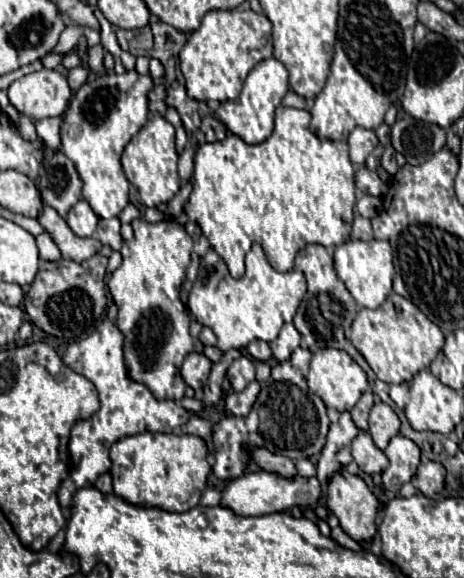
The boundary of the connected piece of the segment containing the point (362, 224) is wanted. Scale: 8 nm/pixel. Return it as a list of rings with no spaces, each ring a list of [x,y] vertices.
[[[356,216],[356,218],[354,218],[354,228],[352,228],[352,232],[354,232],[354,236],[360,238],[360,240],[372,240],[372,238],[374,238],[370,220],[366,220],[366,218],[362,218],[362,216]]]

